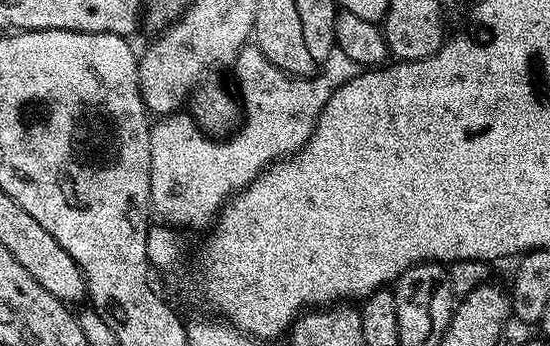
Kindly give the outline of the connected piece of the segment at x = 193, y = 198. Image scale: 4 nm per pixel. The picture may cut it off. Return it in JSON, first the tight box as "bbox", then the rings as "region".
{"bbox":[149,45,359,227],"region":[[[247,45],[237,54],[237,60],[232,65],[231,74],[241,82],[239,103],[243,108],[243,118],[239,126],[228,137],[210,137],[192,121],[186,123],[172,123],[169,117],[161,117],[150,126],[151,137],[151,197],[149,205],[154,216],[157,215],[165,223],[174,223],[177,227],[205,227],[216,220],[220,210],[244,187],[249,186],[252,179],[256,179],[265,168],[284,159],[286,155],[293,155],[311,137],[317,124],[319,113],[323,105],[351,77],[359,73],[357,64],[347,57],[347,53],[334,50],[327,57],[324,67],[319,74],[312,77],[288,75],[281,71],[256,45]]]}

